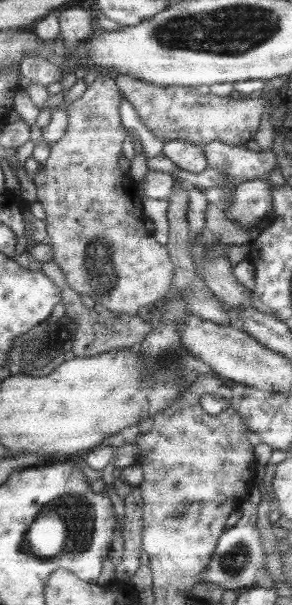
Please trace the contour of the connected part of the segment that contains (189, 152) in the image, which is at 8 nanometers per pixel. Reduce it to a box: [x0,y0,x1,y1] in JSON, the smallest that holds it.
[160,140,206,173]

